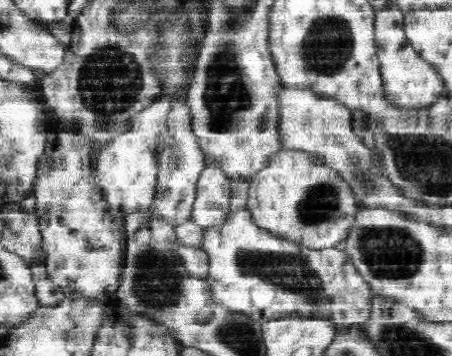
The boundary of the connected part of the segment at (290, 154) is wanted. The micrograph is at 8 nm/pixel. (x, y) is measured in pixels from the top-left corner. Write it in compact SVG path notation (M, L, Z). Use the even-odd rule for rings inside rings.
M282 148L271 155L264 168L250 175L250 182L246 185L248 193L246 206L252 212L256 223L273 234L282 234L293 242L302 242L313 250L342 245L356 223L357 213L363 208L360 200L357 200L353 187L339 174L339 171L325 163L325 159L318 154L306 150Z

